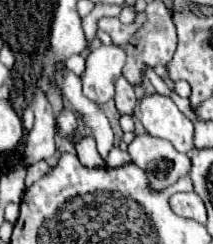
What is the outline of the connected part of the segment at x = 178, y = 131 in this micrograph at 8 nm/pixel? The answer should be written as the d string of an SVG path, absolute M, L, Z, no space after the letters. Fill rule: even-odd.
M147 95L139 105L137 117L149 135L167 139L181 153L193 151L193 123L169 97Z

